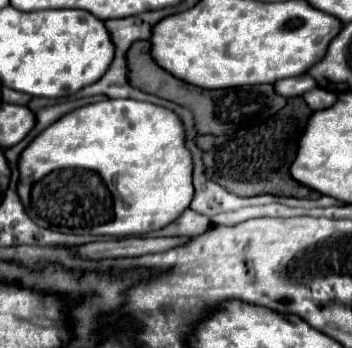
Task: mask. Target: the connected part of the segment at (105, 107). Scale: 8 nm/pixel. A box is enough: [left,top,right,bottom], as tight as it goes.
[17,99,193,237]

